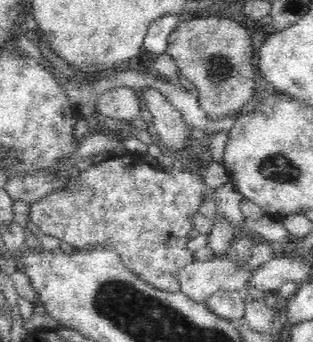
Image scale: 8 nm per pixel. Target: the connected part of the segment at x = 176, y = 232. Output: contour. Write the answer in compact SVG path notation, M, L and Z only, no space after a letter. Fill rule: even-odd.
M118 152L99 158L77 175L69 175L67 188L53 190L45 198L29 204L29 220L40 232L63 240L72 250L112 246L125 267L141 280L162 291L179 292L179 271L195 259L187 249L193 218L205 198L215 197L215 190L203 181L202 173L193 174L174 168L164 171L146 157Z

